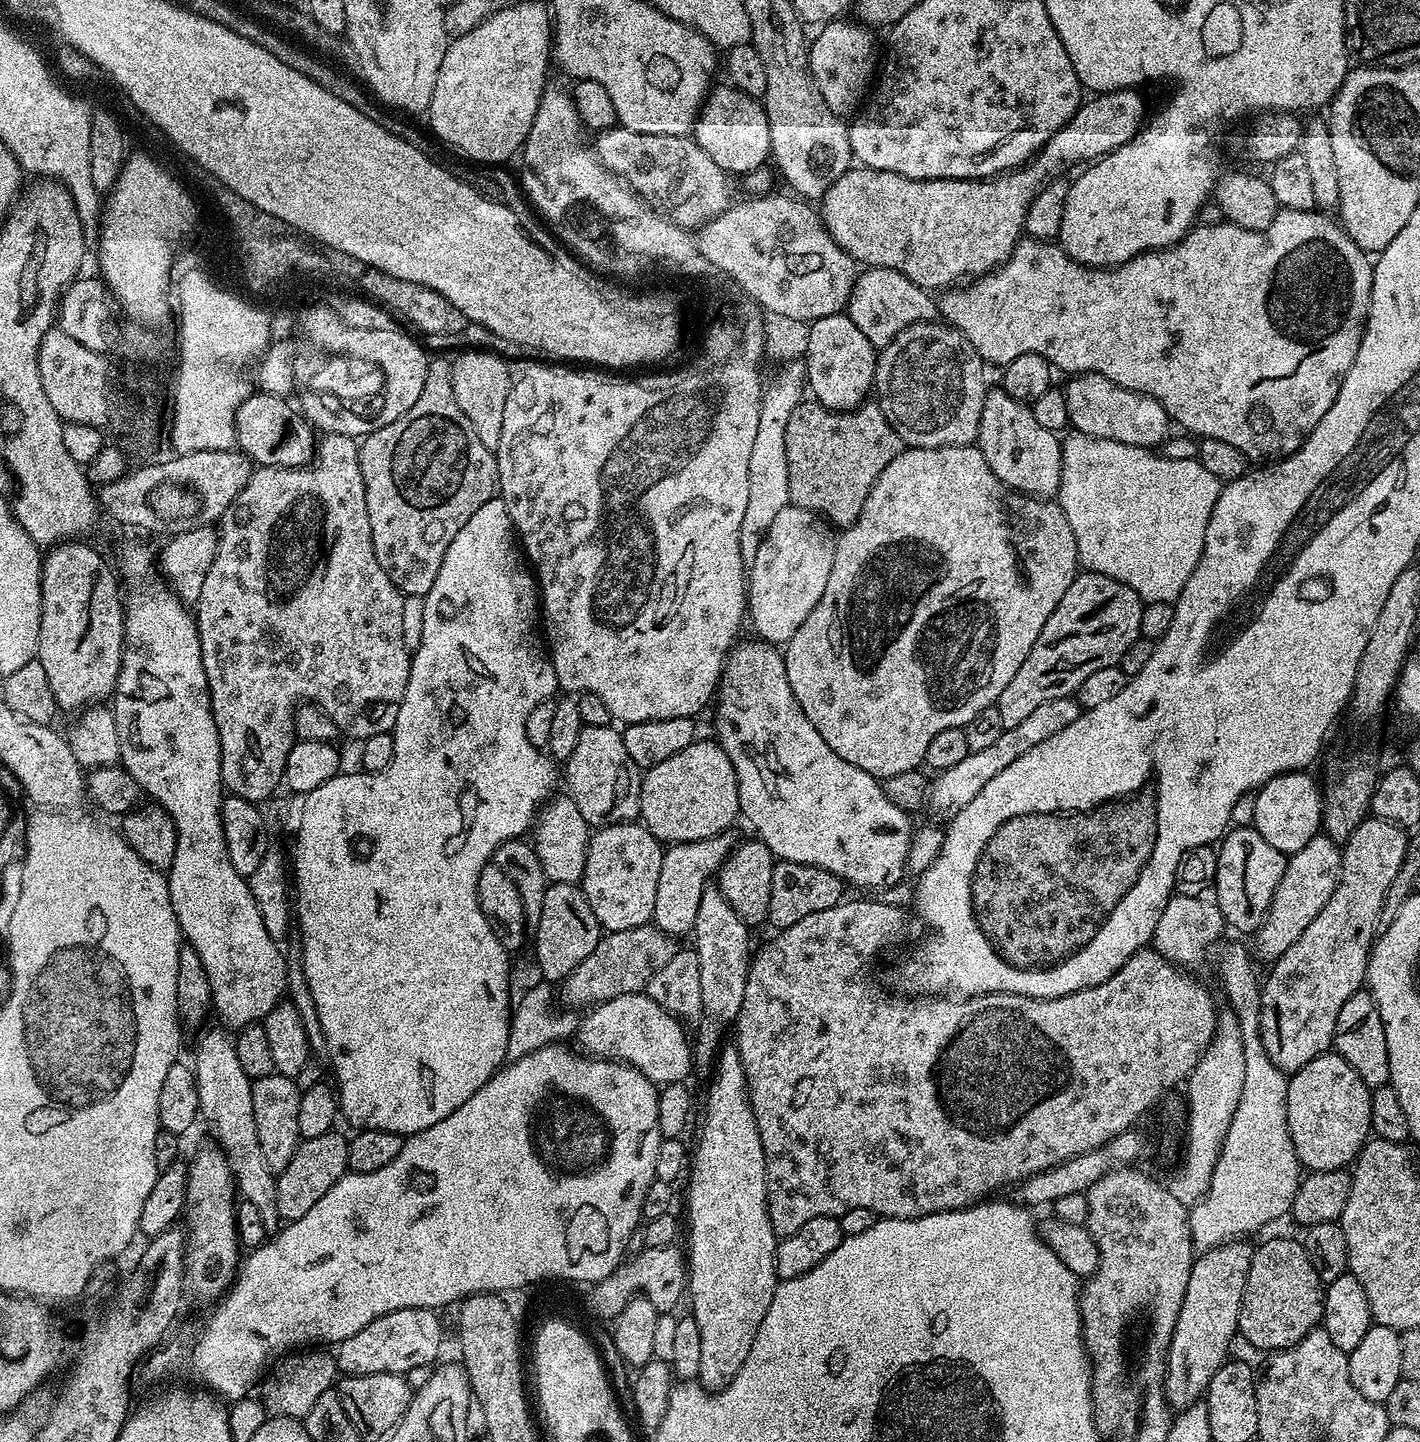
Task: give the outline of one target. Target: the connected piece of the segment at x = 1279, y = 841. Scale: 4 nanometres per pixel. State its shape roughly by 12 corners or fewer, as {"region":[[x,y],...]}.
{"region":[[1284,772],[1255,793],[1254,827],[1278,851],[1321,831],[1322,788]]}

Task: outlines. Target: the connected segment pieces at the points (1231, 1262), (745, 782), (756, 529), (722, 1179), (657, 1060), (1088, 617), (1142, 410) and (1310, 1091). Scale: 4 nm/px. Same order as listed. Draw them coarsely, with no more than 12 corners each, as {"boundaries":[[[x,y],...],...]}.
{"boundaries":[[[1247,1239],[1201,1251],[1164,1370],[1173,1410],[1197,1403],[1237,1339]],[[741,639],[714,736],[777,861],[898,879],[913,817]],[[785,360],[760,400],[742,562],[789,507],[786,426],[805,399],[808,365]],[[735,1043],[690,1156],[698,1383],[748,1363],[778,1291],[768,1171]],[[644,992],[595,1005],[587,1055],[657,1086],[689,1079],[685,1025]],[[1081,571],[995,702],[1004,727],[1141,639],[1145,601]],[[1100,372],[1064,389],[1075,431],[1149,450],[1172,419]],[[1332,1050],[1291,1073],[1284,1119],[1308,1172],[1347,1169],[1372,1089]]]}

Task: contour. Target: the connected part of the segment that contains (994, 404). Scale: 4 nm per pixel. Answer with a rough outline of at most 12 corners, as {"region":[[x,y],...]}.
{"region":[[1003,390],[982,402],[978,447],[1006,487],[1059,493],[1059,435]]}

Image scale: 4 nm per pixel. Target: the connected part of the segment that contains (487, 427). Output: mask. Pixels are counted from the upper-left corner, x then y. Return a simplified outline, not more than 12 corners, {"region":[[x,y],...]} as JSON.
{"region":[[464,352],[450,367],[454,402],[482,446],[502,438],[512,381],[492,352]]}

